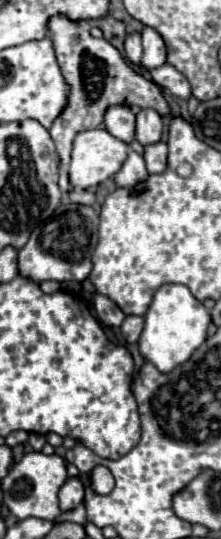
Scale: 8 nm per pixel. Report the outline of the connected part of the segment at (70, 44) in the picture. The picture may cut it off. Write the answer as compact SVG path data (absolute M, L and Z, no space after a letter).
M54 16L50 20L50 36L56 48L60 70L72 88L68 108L56 118L54 126L50 128L50 136L56 144L56 152L60 156L62 166L70 164L70 150L72 150L74 136L82 130L98 128L102 124L102 118L108 106L136 104L140 108L154 108L162 116L170 114L170 108L162 96L160 86L140 76L110 42L106 42L104 38L100 40L92 38L86 22L70 22L64 16Z

